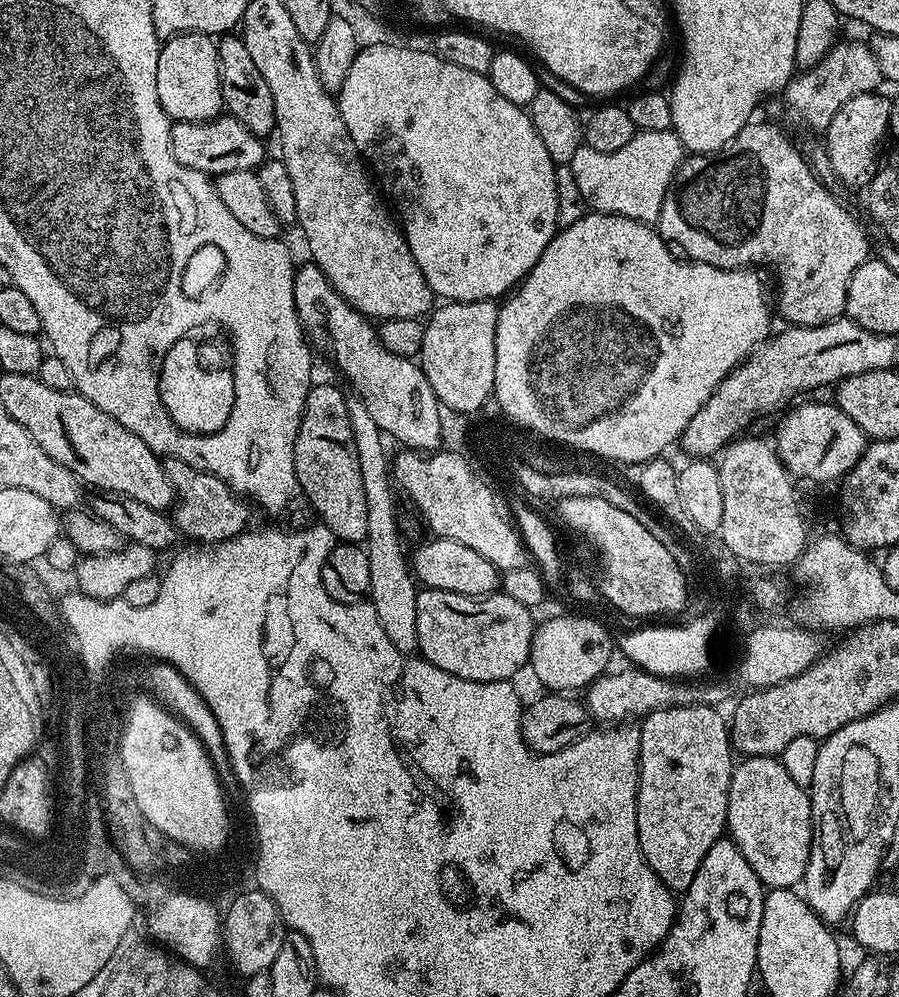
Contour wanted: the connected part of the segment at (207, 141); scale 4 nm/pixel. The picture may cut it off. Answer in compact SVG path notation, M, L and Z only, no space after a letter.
M221 114L213 120L202 122L186 122L178 120L170 130L170 150L174 150L174 158L182 162L190 170L198 170L209 178L228 174L234 170L256 170L264 163L265 141L254 135L238 118Z

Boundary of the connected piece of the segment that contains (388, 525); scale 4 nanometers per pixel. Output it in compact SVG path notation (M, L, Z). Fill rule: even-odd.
M359 393L345 397L346 412L350 417L351 433L354 434L359 472L362 474L363 494L366 496L367 534L364 546L370 558L369 601L375 608L386 636L405 654L417 648L417 594L418 586L411 573L410 562L398 534L396 502L389 457L384 454L384 435L362 402Z

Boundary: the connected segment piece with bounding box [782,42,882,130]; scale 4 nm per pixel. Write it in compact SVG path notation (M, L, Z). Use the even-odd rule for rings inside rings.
M837 42L813 68L803 69L799 74L793 75L782 96L783 99L788 99L789 106L810 127L826 130L830 122L834 122L834 114L838 114L838 110L842 110L842 106L850 102L850 98L875 92L881 87L879 84L882 84L882 77L878 70L878 62L868 44Z

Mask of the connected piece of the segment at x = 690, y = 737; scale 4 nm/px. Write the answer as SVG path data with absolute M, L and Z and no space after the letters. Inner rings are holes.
M677 704L675 708L660 708L643 717L640 729L640 784L636 788L636 821L638 822L638 842L650 870L662 881L664 887L674 894L687 892L690 882L694 882L694 874L698 874L698 866L702 866L702 858L706 858L706 850L714 846L725 835L728 827L728 791L734 767L734 749L730 739L730 728L720 717L719 707L710 704Z

